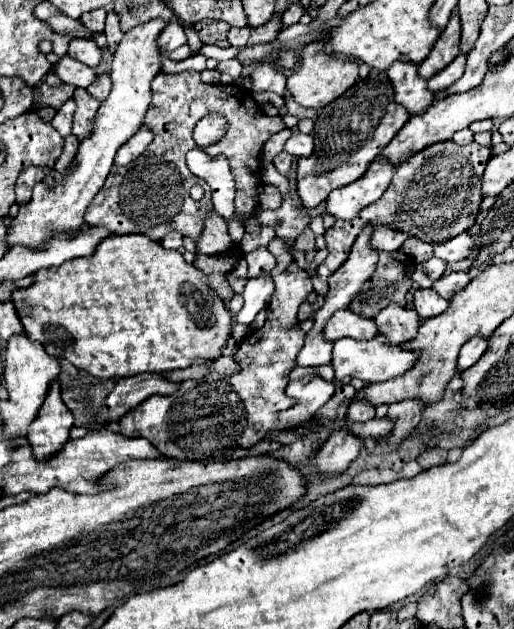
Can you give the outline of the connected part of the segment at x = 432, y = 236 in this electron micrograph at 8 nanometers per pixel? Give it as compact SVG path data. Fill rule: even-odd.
M444 140L404 160L398 166L394 182L384 192L382 200L366 206L354 220L336 220L336 224L326 230L326 246L330 254L318 266L318 278L326 280L334 270L338 270L338 266L348 258L354 240L368 224L388 226L430 244L440 244L466 232L470 226L474 226L480 212L480 204L484 198L480 182L490 156L492 146L480 146L476 142L458 146L452 140Z

